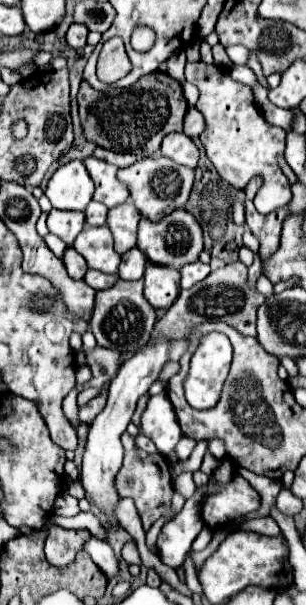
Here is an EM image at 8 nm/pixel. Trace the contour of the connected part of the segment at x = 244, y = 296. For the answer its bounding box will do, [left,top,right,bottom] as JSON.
[151,261,265,341]

